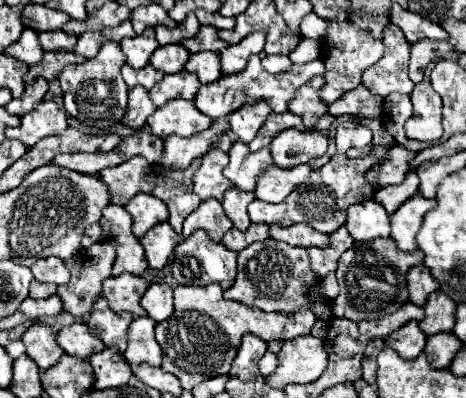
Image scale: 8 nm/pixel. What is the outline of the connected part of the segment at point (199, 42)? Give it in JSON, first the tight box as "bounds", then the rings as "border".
{"bounds":[182,26,228,52],"border":[[[200,26],[198,34],[190,40],[184,40],[182,46],[188,50],[188,52],[202,52],[202,50],[212,50],[212,52],[222,52],[228,44],[224,44],[218,34],[218,30],[214,26]]]}

